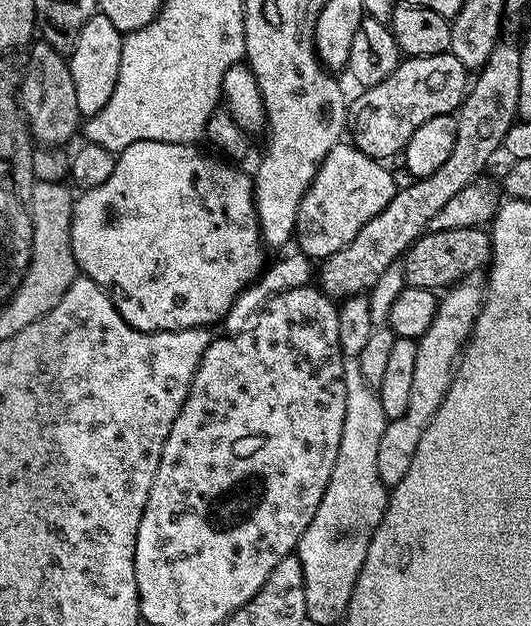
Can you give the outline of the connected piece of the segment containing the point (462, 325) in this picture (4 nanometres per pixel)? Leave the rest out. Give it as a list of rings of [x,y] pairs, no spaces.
[[[475,280],[456,282],[454,286],[442,291],[433,324],[417,340],[417,361],[413,371],[413,392],[409,395],[409,408],[405,408],[405,416],[388,421],[385,436],[381,436],[381,444],[377,444],[377,474],[389,488],[405,480],[405,472],[409,472],[409,464],[413,464],[417,444],[421,444],[421,432],[425,432],[437,408],[441,408],[445,392],[449,392],[451,377],[455,375],[463,347],[471,337],[484,297],[484,287],[479,287]]]

